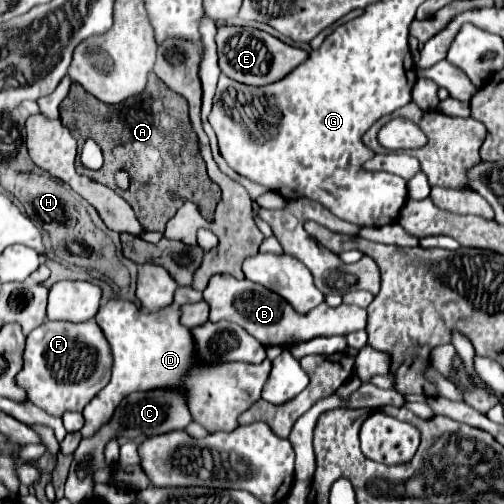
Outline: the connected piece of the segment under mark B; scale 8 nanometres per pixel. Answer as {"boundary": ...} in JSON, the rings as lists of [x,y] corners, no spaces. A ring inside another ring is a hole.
{"boundary":[[[212,275],[208,287],[204,289],[204,301],[210,305],[210,321],[234,321],[244,327],[250,335],[254,335],[264,347],[282,345],[292,347],[296,343],[310,341],[314,337],[330,337],[330,335],[346,335],[352,331],[360,331],[366,327],[366,309],[356,305],[340,305],[328,307],[320,303],[316,309],[308,313],[298,313],[286,303],[280,295],[268,291],[266,287],[252,283],[248,279],[234,279],[232,275]]]}

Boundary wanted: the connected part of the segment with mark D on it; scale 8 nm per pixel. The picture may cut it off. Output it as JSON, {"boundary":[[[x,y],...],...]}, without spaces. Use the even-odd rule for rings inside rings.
{"boundary":[[[110,299],[100,307],[94,319],[112,347],[114,367],[110,383],[84,409],[86,423],[80,429],[82,439],[92,437],[106,425],[124,397],[152,389],[182,389],[192,421],[200,423],[208,433],[234,431],[238,417],[260,399],[270,375],[270,359],[264,359],[260,365],[242,361],[202,365],[194,355],[196,349],[190,329],[180,323],[180,309],[164,307],[156,313],[148,313],[126,299]]]}

